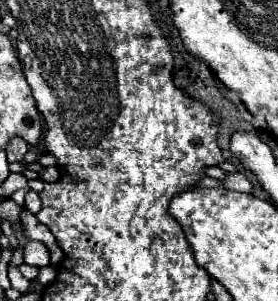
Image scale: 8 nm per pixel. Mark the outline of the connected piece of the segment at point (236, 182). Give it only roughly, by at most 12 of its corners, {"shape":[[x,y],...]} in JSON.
{"shape":[[226,173],[222,185],[252,193],[252,183],[242,173]]}

